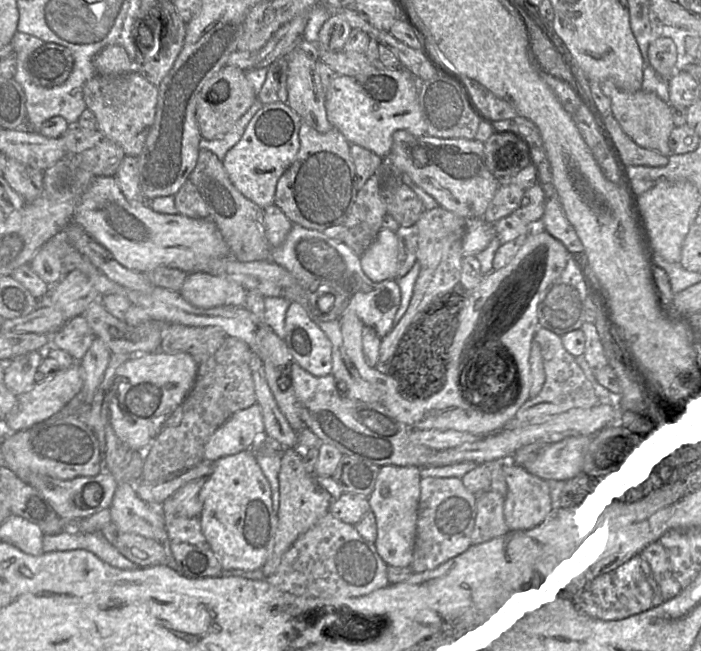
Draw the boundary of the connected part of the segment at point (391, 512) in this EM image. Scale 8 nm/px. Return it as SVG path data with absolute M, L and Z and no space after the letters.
M416 466L380 467L376 485L368 497L377 522L377 553L388 565L409 567L413 561L420 501L421 468Z

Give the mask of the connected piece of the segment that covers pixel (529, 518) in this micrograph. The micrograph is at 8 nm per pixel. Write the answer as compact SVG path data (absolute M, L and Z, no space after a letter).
M513 461L503 463L507 482L504 518L510 531L531 530L552 512L548 482L529 473Z

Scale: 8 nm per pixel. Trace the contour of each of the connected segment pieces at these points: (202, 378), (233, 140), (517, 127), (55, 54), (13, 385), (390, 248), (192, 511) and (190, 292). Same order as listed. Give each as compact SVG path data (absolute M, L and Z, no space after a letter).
M227 336L219 349L198 365L195 383L183 401L183 418L178 426L165 426L143 453L143 482L154 482L176 471L204 460L204 449L210 436L237 411L257 403L250 362L253 350L241 339Z
M257 98L248 111L236 122L231 131L215 140L201 138L199 149L209 150L215 154L220 161L223 161L227 152L240 141L250 120L262 106L262 102Z
M516 116L512 119L493 122L495 132L512 132L530 147L531 158L538 172L538 183L552 183L551 166L547 159L538 127L529 119Z
M44 43L28 58L27 68L33 81L51 88L63 84L73 69L71 51L56 43Z
M44 350L30 351L4 364L4 383L15 396L29 390L35 383L35 372Z
M382 228L372 245L360 256L364 273L374 282L396 279L398 239L396 232Z
M206 477L195 479L177 490L163 502L164 513L171 513L187 518L199 517L201 513L200 491Z
M204 272L188 273L179 293L187 302L200 308L244 306L246 302L243 287Z

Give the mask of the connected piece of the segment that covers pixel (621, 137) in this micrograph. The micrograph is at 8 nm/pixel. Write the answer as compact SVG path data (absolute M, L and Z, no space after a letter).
M613 114L602 118L627 166L663 167L668 164L669 157L638 145Z

